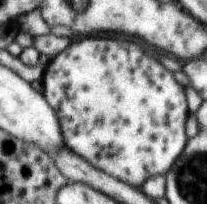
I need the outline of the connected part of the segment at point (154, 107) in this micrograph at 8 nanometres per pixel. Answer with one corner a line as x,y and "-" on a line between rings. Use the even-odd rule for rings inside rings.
73,36
73,38
76,38
76,40
72,40
66,50
62,50
51,61
43,63
43,75
40,78
44,98
47,98
47,102
55,110
55,114
61,123
63,136
67,142
66,148
80,155
80,158
87,159
93,167
103,170
104,174
112,175
112,178
128,183
128,186
131,187
140,188
148,177
166,174
181,154
187,138
186,132
184,132
184,124
186,116
190,112
186,108
183,86
174,80
174,74
170,70
166,70
154,56
148,56
138,42
130,42
130,40
124,40
124,38
82,38
76,36

